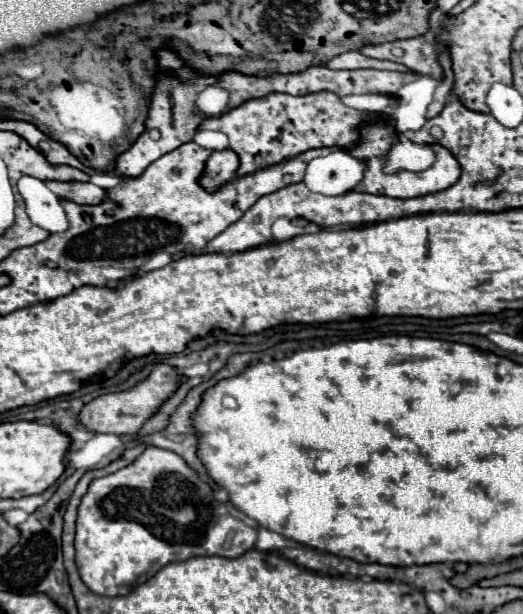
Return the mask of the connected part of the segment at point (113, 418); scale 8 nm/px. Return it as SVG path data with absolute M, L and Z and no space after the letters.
M155 364L151 374L135 384L131 390L125 392L109 392L103 396L97 396L89 404L83 406L77 420L85 430L101 432L101 434L135 434L147 418L151 418L163 400L167 400L179 386L177 370L169 364Z

